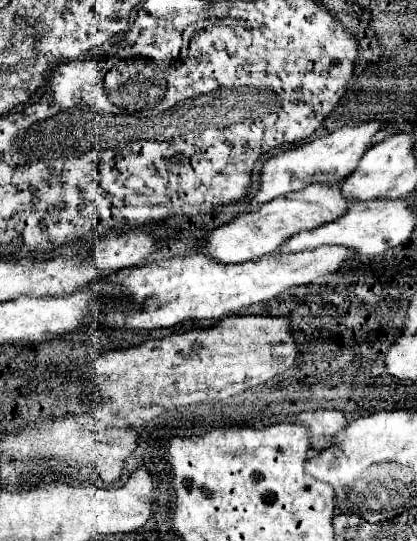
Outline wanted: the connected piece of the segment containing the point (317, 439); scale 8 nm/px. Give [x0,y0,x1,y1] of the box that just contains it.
[295,409,347,451]

